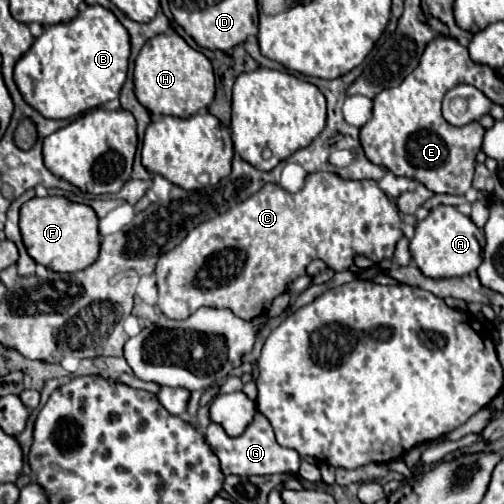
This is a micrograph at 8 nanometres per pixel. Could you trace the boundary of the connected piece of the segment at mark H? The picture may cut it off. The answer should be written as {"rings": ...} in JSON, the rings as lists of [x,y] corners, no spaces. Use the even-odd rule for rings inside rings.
{"rings":[[[160,34],[150,38],[136,58],[134,92],[138,102],[150,114],[170,114],[188,118],[214,100],[214,72],[210,60],[186,44],[178,34]]]}

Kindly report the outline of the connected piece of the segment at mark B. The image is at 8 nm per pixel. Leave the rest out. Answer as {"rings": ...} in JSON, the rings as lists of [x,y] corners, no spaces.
{"rings":[[[86,6],[74,20],[46,26],[44,34],[34,40],[32,48],[14,68],[14,80],[24,100],[46,118],[76,118],[108,100],[120,96],[130,60],[130,34],[120,20],[102,6]]]}

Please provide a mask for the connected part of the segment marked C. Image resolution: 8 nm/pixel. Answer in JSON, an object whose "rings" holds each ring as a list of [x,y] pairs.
{"rings":[[[314,172],[314,174],[308,174],[306,178],[306,184],[300,192],[292,194],[292,192],[286,192],[284,188],[280,188],[278,184],[264,184],[262,190],[258,190],[254,196],[250,196],[248,200],[244,200],[242,204],[230,208],[228,212],[224,214],[218,214],[216,218],[208,220],[208,222],[202,222],[198,224],[174,250],[170,250],[168,254],[160,256],[158,264],[156,264],[156,284],[158,284],[158,308],[162,310],[164,316],[172,318],[172,320],[184,320],[188,318],[192,312],[196,312],[200,306],[214,306],[214,308],[230,308],[236,316],[244,318],[244,320],[250,320],[254,316],[260,316],[264,314],[270,306],[272,306],[272,300],[276,296],[280,296],[282,292],[286,292],[288,284],[294,282],[296,278],[304,276],[306,274],[306,266],[320,258],[326,262],[328,268],[332,268],[334,272],[342,272],[342,270],[348,270],[354,262],[354,256],[360,254],[360,256],[366,256],[370,258],[372,262],[382,262],[382,260],[390,260],[392,254],[394,254],[394,246],[396,242],[402,238],[402,230],[400,230],[400,214],[396,210],[396,206],[392,206],[392,202],[388,200],[388,196],[378,188],[378,182],[376,180],[344,180],[340,178],[338,174],[332,174],[332,172]]]}

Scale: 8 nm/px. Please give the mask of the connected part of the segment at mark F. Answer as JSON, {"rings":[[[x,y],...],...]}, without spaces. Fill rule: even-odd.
{"rings":[[[64,196],[32,198],[20,208],[20,230],[28,254],[54,272],[78,272],[92,266],[100,254],[98,216],[86,204],[70,202]]]}

